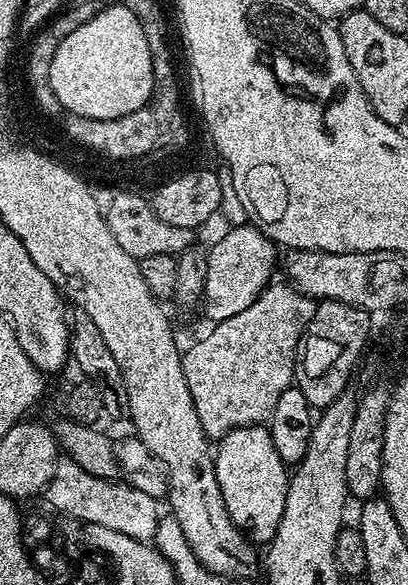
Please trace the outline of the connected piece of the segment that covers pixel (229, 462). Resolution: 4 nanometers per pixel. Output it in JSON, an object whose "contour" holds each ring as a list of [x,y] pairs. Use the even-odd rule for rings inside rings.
{"contour":[[[244,424],[240,427],[234,428],[229,435],[224,436],[222,440],[218,441],[217,447],[213,452],[215,458],[215,473],[217,474],[217,486],[221,486],[221,498],[225,502],[225,510],[229,514],[229,518],[238,528],[243,531],[243,535],[251,541],[255,546],[266,546],[270,544],[272,538],[277,534],[277,526],[281,522],[281,514],[285,514],[285,498],[287,497],[287,482],[289,479],[288,465],[283,463],[281,454],[277,454],[277,446],[273,446],[273,438],[270,431],[266,427],[257,424]]]}

